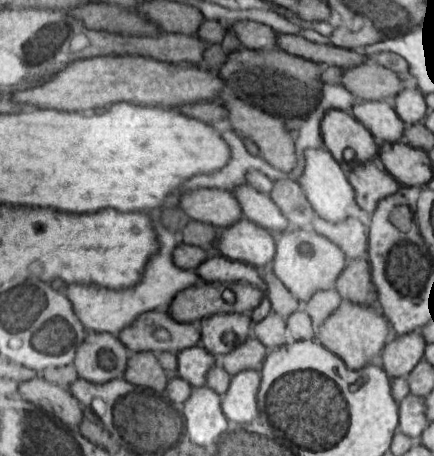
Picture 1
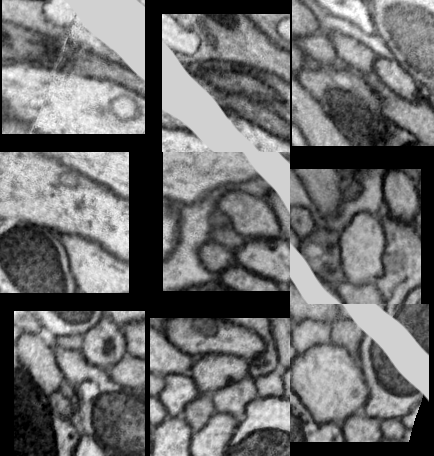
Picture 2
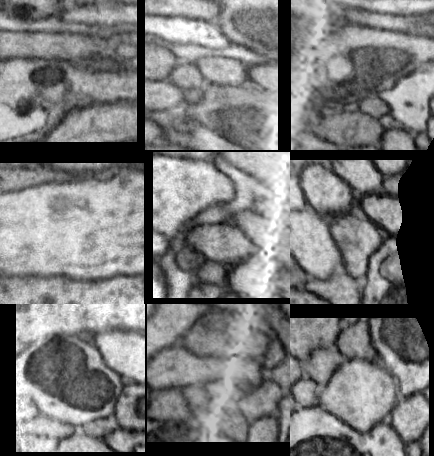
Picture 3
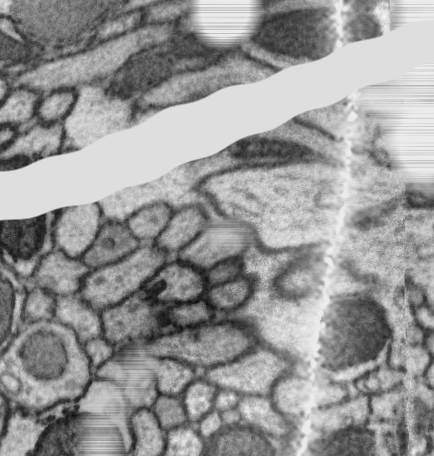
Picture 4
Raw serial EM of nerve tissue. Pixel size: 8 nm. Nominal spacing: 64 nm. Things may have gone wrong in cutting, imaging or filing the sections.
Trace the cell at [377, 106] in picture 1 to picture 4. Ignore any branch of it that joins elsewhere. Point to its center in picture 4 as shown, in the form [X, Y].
[19, 107]

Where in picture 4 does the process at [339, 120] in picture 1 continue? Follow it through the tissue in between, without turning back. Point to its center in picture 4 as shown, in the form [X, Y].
[56, 106]

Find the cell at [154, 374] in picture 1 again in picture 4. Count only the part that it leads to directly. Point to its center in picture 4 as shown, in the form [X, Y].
[257, 411]

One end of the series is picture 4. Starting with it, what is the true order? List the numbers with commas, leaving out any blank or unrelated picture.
4, 2, 3, 1

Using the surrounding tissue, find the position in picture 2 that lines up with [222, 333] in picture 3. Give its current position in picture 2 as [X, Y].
[208, 337]

